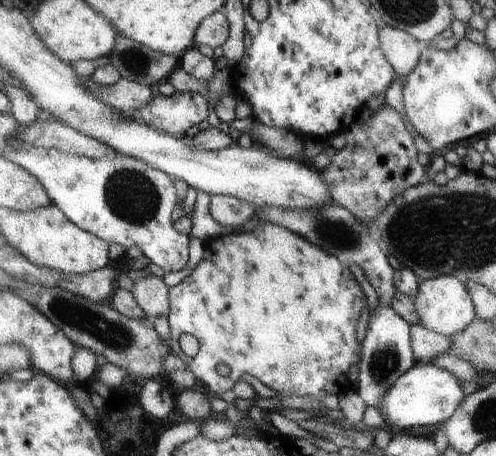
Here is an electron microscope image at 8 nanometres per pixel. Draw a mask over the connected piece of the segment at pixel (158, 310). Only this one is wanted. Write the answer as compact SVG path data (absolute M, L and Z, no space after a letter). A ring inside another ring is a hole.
M147 275L133 280L130 293L143 311L145 317L153 319L159 315L166 316L169 306L168 286L161 277Z

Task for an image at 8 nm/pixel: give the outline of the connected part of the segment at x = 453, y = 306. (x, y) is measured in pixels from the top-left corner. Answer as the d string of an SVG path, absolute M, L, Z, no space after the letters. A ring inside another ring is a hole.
M439 275L422 280L411 298L415 306L415 314L419 316L419 325L434 333L450 336L463 330L475 316L473 302L462 282L449 275Z

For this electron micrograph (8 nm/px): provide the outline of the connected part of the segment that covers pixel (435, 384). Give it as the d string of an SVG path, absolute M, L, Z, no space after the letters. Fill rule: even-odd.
M414 363L387 388L379 398L379 414L384 420L384 427L413 428L413 426L433 426L447 420L455 406L465 398L461 379L429 363Z

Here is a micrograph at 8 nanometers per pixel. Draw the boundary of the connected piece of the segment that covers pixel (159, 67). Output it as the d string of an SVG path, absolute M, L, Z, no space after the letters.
M123 35L115 38L115 44L106 56L121 77L148 87L165 82L179 66L179 56L155 52Z

